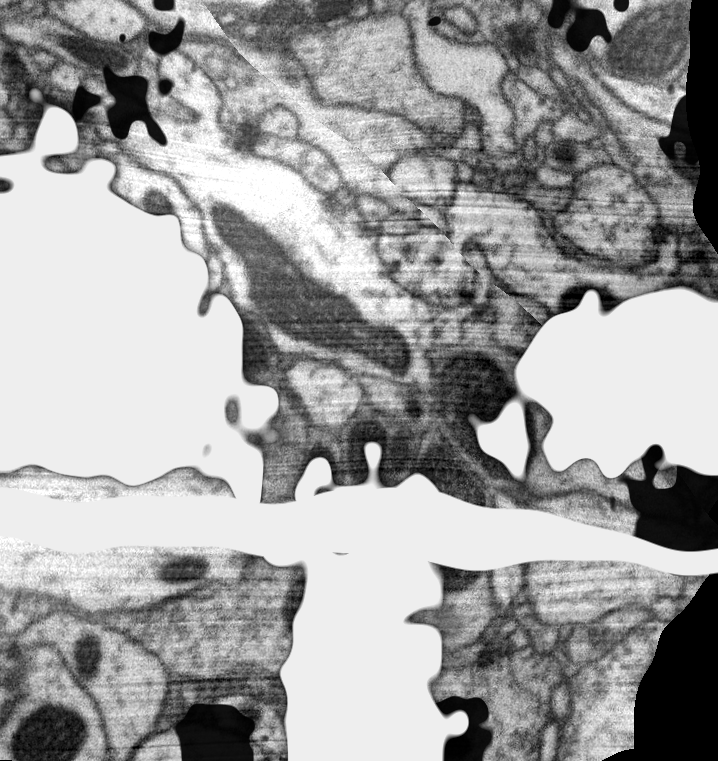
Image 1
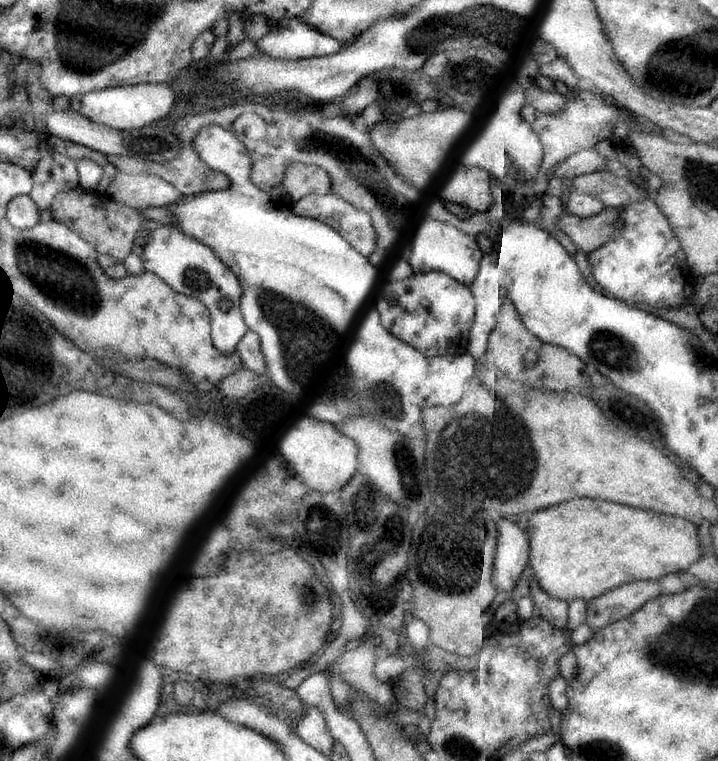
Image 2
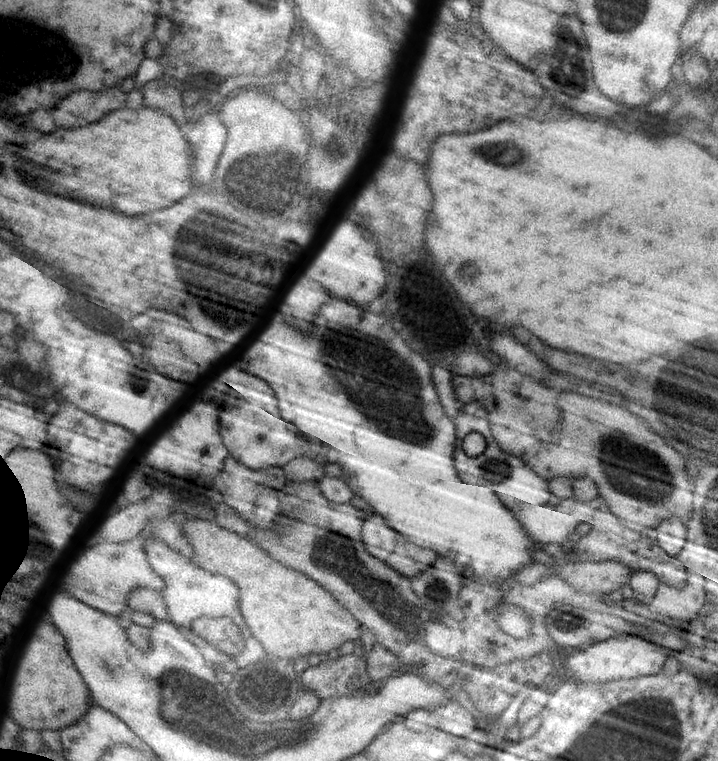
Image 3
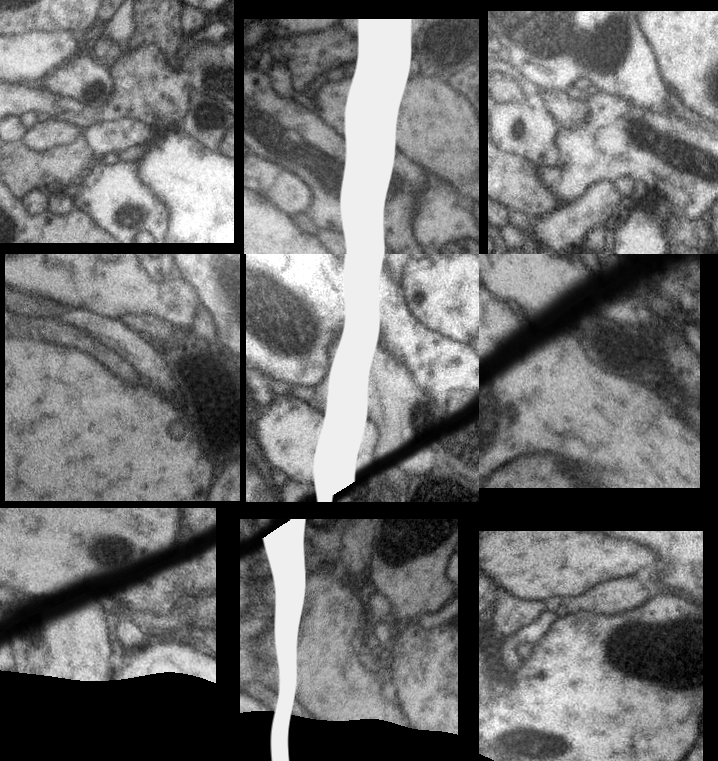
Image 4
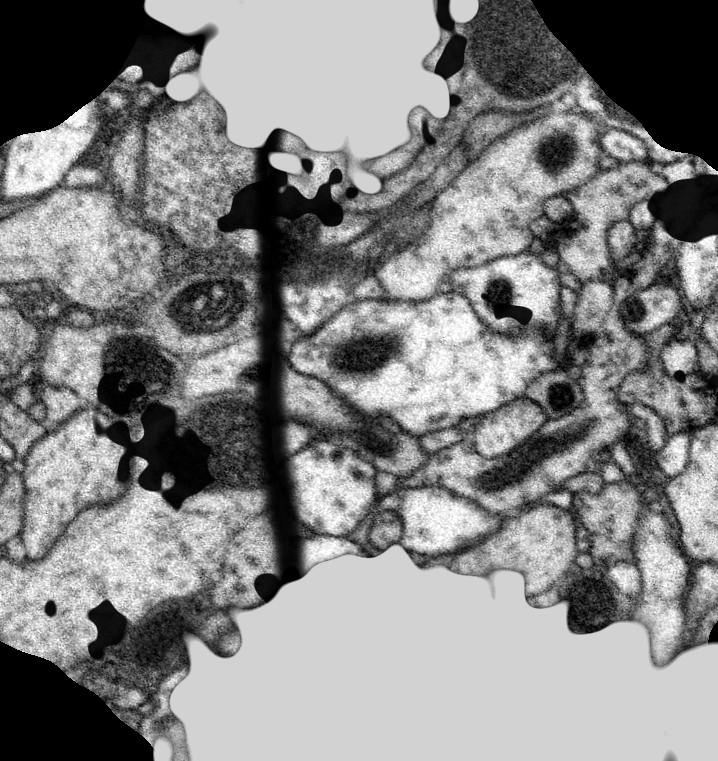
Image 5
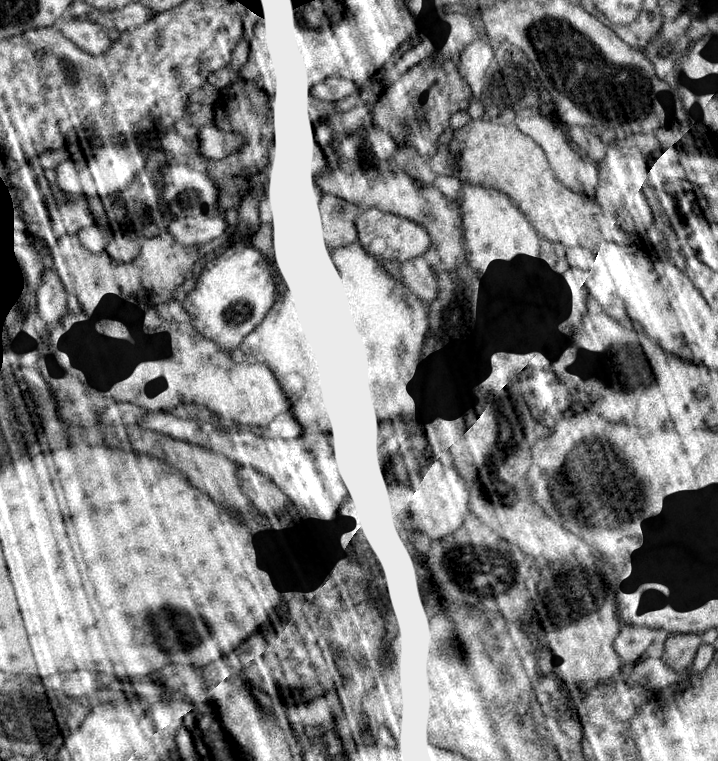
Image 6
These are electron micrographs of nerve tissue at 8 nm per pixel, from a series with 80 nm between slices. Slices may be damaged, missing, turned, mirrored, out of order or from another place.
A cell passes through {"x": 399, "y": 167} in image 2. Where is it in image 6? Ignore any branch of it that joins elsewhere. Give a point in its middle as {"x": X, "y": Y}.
{"x": 483, "y": 153}

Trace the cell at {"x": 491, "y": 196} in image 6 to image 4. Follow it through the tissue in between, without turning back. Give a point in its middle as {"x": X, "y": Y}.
{"x": 440, "y": 218}

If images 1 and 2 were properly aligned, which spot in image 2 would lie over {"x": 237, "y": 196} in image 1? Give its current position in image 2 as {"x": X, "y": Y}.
{"x": 271, "y": 261}

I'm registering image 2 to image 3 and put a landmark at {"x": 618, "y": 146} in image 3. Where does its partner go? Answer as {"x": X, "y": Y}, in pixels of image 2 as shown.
{"x": 106, "y": 616}

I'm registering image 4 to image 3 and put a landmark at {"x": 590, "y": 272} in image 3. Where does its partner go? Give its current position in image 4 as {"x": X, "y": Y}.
{"x": 56, "y": 436}

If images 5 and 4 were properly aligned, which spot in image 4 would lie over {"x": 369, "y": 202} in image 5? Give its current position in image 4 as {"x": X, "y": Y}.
{"x": 132, "y": 373}

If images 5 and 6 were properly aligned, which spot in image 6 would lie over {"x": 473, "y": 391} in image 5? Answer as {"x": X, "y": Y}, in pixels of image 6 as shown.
{"x": 374, "y": 283}

